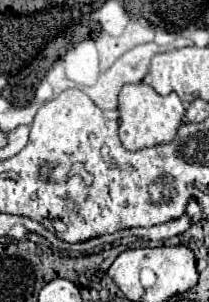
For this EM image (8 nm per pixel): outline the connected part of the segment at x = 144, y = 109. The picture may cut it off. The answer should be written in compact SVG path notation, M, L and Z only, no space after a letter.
M135 83L135 85L125 85L119 93L119 135L121 135L121 143L127 151L139 151L145 147L153 147L153 145L163 145L163 143L171 143L177 135L177 129L183 125L185 121L185 107L181 103L181 99L173 93L169 95L159 95L153 87L145 85L145 83Z

